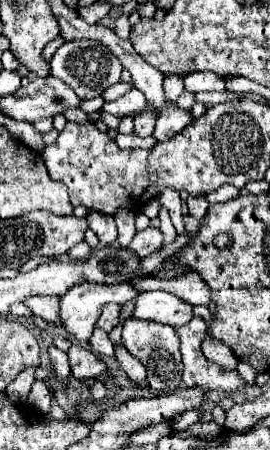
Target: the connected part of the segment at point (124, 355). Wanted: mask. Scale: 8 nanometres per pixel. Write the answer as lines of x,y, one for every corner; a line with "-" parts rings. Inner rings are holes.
124,346
116,348
116,360
118,360
120,368
130,376
130,380
134,380
138,384
146,380
146,368
136,358
132,358
132,354
128,350
124,350

